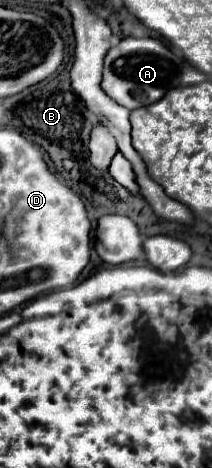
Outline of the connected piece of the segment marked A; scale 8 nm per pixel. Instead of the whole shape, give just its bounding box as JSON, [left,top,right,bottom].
[101,37,183,109]

